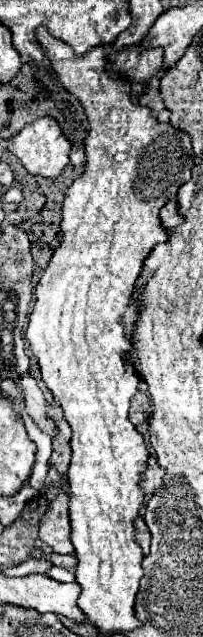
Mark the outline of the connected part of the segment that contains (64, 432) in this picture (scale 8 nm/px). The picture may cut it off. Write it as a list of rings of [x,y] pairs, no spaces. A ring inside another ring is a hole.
[[[49,405],[47,407],[47,413],[49,413],[49,417],[55,421],[55,425],[59,429],[59,435],[53,439],[53,455],[51,455],[49,463],[53,463],[57,467],[57,471],[61,473],[61,477],[65,477],[67,467],[69,467],[69,461],[71,461],[71,445],[69,445],[71,429],[69,429],[67,421],[63,419],[61,407]]]

